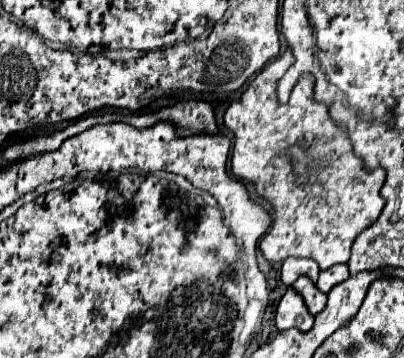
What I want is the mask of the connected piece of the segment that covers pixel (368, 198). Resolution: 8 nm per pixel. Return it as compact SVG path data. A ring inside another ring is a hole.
M290 49L272 63L268 63L256 79L250 83L250 87L242 93L238 101L234 101L226 113L224 113L224 125L234 133L234 147L232 147L232 173L238 179L252 181L256 185L256 191L262 199L266 199L272 205L272 225L264 239L260 241L260 249L264 257L270 263L284 261L286 257L310 257L314 259L320 269L328 269L336 263L346 263L350 259L350 247L358 233L362 233L366 227L370 227L382 207L384 199L380 197L380 187L384 183L384 169L376 169L372 173L366 173L362 167L362 161L352 153L352 145L348 137L342 135L342 131L332 123L328 117L326 105L314 101L312 97L290 97L286 105L278 105L276 101L276 81L286 73L286 69L292 65L292 53ZM302 141L308 141L304 147L306 153L306 171L296 173L294 161L290 157L292 147L300 147ZM320 185L322 193L314 195L312 187Z

